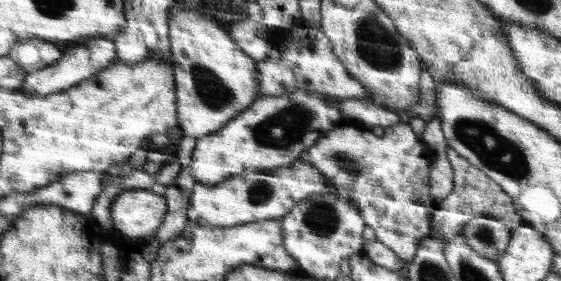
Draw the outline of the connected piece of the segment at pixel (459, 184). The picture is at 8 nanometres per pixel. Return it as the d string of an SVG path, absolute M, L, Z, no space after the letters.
M453 149L447 151L448 159L452 164L453 191L447 198L440 202L440 207L435 209L431 235L439 237L444 244L454 237L454 234L463 232L464 226L474 218L481 215L491 215L504 221L514 230L525 224L515 210L512 198L509 197L496 182L493 182L486 174L475 168L468 160L459 156Z

